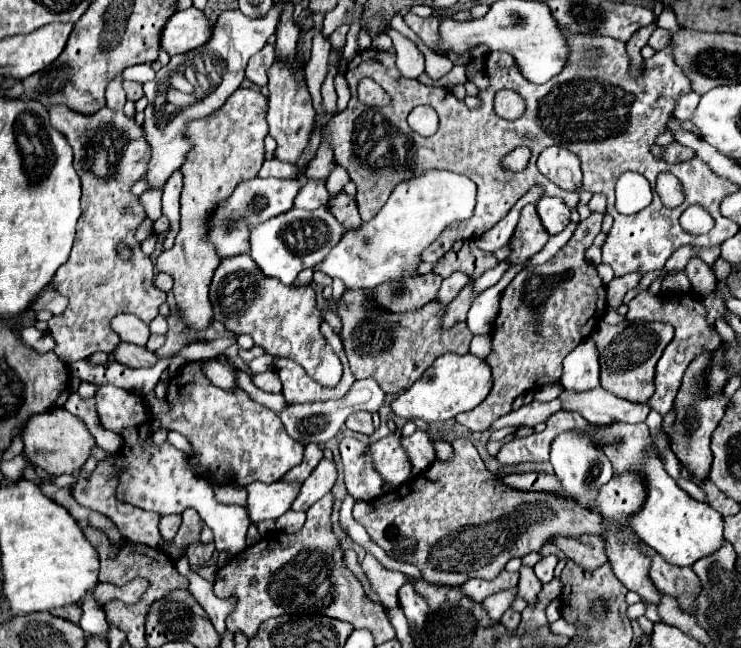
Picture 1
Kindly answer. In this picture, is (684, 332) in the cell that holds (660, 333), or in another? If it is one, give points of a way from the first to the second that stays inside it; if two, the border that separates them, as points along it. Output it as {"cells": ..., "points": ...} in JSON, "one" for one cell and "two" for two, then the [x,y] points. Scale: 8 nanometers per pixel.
{"cells":"two","points":[[627,319],[632,321],[660,320],[661,322],[671,324],[674,328],[674,336],[657,362],[654,377],[655,393],[648,403]]}

